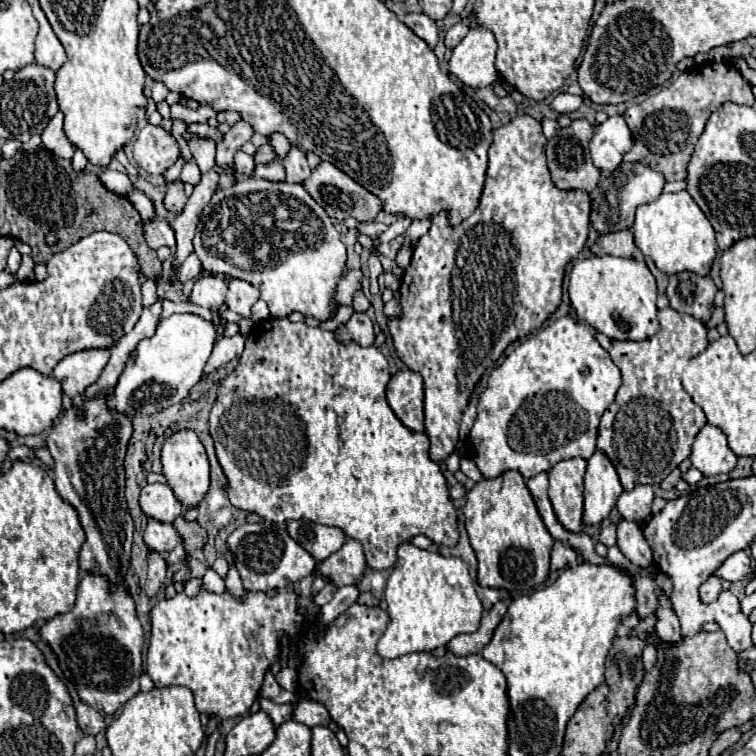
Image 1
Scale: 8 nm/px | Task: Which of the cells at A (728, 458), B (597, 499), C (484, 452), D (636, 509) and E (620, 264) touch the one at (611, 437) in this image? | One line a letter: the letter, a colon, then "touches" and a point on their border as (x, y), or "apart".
A: touches (694, 440)
B: touches (613, 466)
C: touches (613, 399)
D: touches (639, 484)
E: touches (644, 338)

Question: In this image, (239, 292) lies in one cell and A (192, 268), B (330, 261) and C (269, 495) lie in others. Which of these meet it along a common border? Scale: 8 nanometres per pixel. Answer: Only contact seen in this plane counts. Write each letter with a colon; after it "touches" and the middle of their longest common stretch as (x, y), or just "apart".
A: apart
B: touches (247, 282)
C: touches (250, 330)

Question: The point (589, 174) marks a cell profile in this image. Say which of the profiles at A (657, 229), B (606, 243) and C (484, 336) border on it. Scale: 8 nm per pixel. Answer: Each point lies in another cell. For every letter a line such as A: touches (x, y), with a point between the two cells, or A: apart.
A: apart
B: apart
C: touches (551, 177)

